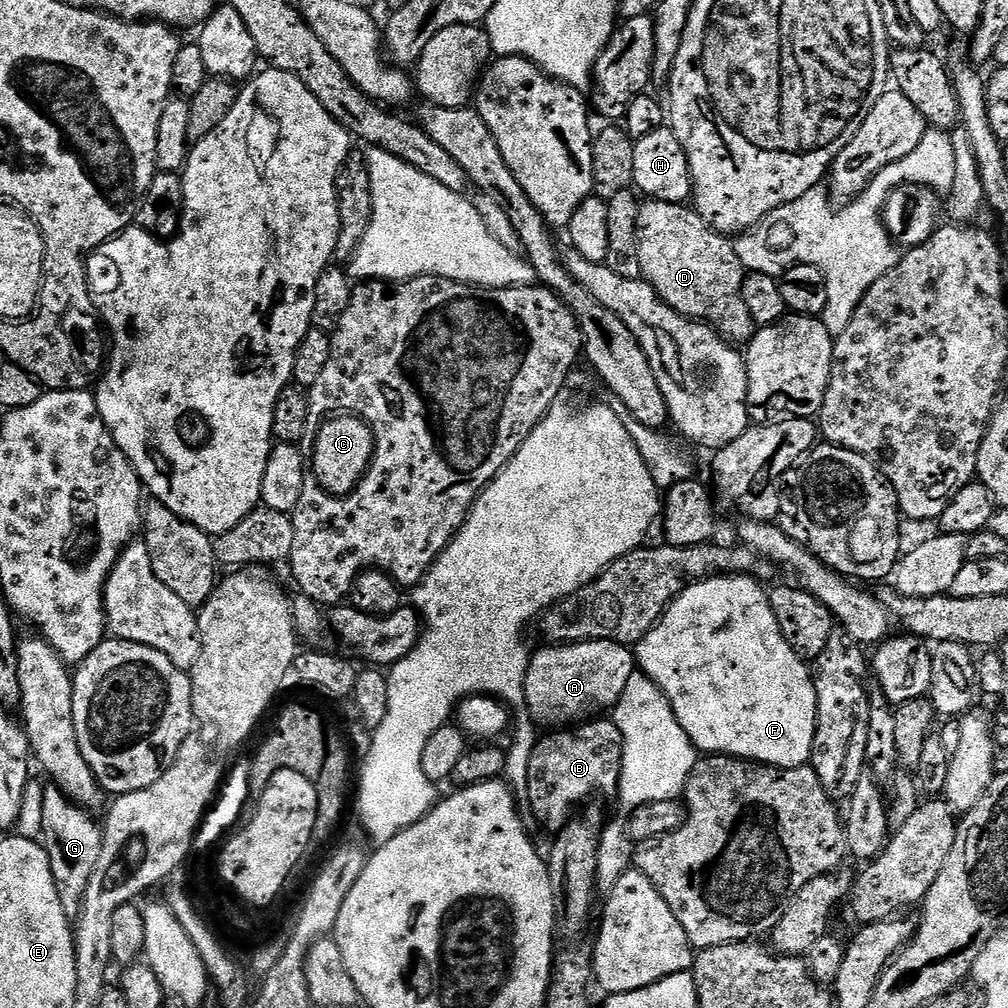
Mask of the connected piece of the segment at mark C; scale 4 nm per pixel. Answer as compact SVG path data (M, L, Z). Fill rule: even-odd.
M338 414L323 421L315 436L314 450L310 452L312 474L332 495L348 496L360 484L372 462L376 447L372 428L359 416Z

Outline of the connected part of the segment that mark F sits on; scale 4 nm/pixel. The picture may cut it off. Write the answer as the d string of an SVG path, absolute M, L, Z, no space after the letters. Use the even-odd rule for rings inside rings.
M725 574L709 576L707 580L697 580L688 585L675 600L669 604L660 621L652 627L640 643L635 645L634 655L639 671L650 677L666 694L682 730L691 738L692 745L704 754L723 754L738 756L741 760L751 760L758 764L771 764L774 768L803 768L812 759L814 734L816 733L816 687L812 681L809 665L786 642L774 618L774 610L768 605L768 592L761 581L746 575Z

